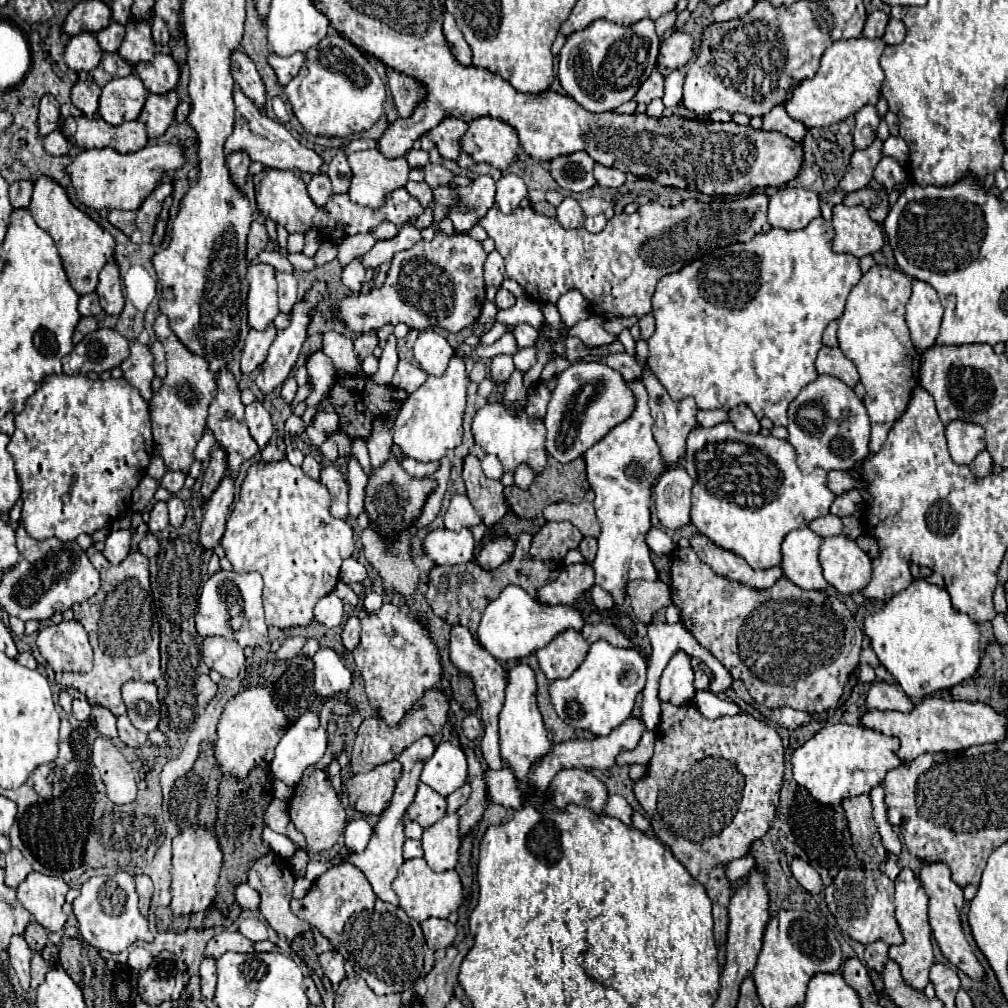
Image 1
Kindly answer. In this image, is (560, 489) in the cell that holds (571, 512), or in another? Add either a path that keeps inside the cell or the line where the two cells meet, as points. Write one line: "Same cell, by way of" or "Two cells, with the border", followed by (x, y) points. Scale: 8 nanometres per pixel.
Two cells, with the border (547, 521), (543, 517), (543, 511), (546, 506), (565, 501), (572, 502), (572, 504), (580, 504), (586, 492), (590, 489)

